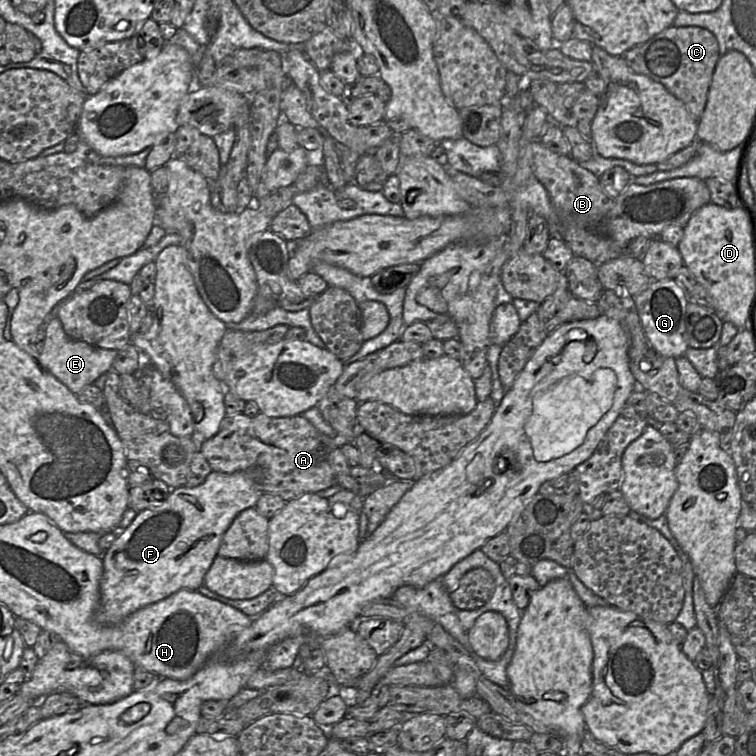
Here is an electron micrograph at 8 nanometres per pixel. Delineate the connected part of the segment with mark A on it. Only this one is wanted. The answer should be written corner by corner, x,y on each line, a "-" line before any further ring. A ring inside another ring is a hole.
242,412
226,415
219,432
204,441
200,452
213,471
228,474
246,472
256,483
257,489
264,493
279,495
287,502
305,493
317,493
335,485
336,474
328,461
330,452
335,448
338,446
334,438
317,430
303,415
268,417
260,412
255,417
248,417

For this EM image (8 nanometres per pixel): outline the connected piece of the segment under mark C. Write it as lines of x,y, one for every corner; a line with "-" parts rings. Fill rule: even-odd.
670,26
645,43
626,51
622,57
629,68
664,85
681,100
691,117
699,121
706,106
713,73
719,60
719,46
713,33
698,27

